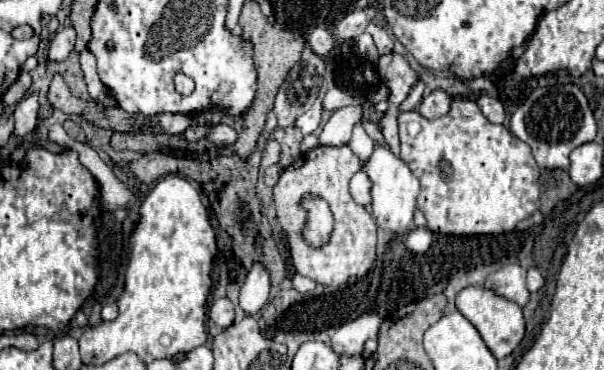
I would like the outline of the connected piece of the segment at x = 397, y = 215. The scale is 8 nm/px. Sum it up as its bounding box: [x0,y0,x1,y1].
[365,146,419,236]

